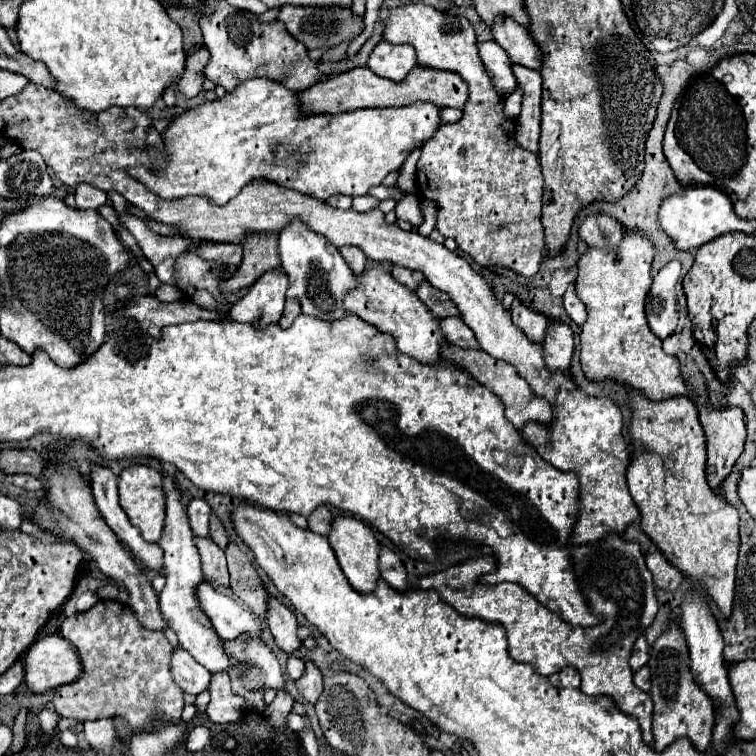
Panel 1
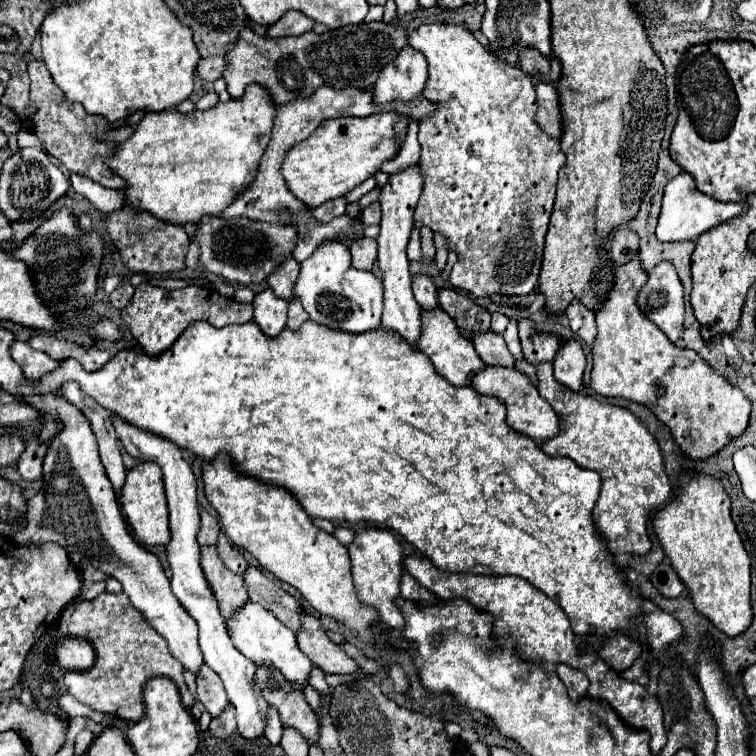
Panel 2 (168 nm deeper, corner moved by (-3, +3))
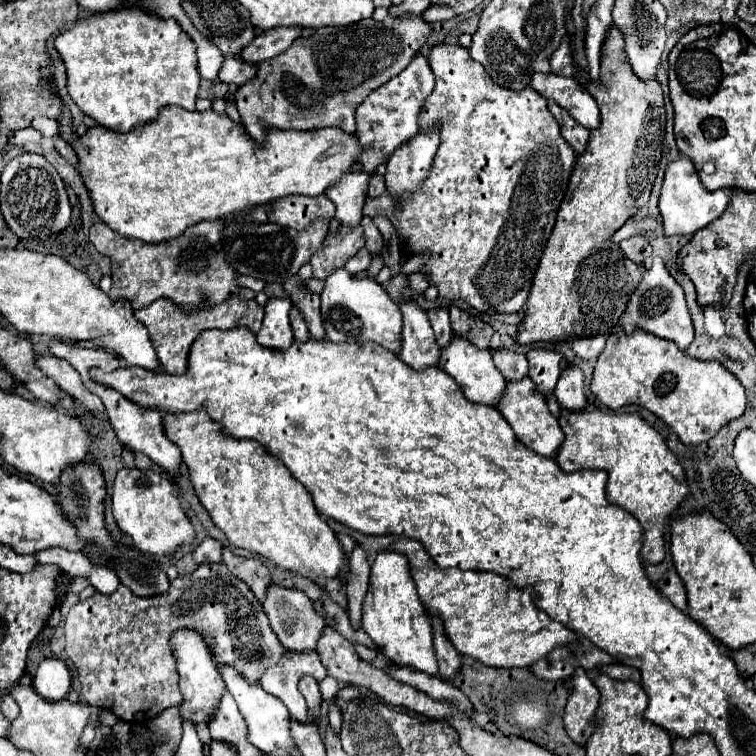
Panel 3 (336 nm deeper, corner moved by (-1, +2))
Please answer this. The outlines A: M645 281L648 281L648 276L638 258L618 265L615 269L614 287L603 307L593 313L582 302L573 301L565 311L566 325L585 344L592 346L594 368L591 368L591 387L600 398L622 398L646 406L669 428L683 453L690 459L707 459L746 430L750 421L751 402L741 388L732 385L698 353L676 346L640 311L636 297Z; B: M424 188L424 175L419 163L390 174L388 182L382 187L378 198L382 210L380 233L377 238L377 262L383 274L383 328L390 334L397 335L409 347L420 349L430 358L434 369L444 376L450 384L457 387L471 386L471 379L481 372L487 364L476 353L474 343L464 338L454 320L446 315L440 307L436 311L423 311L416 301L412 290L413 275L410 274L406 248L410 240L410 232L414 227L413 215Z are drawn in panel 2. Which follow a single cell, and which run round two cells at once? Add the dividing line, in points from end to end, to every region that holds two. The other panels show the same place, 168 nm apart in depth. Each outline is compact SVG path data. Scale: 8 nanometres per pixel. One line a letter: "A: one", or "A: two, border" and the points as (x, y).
A: two, border (595, 313), (596, 335), (593, 345)
B: two, border (423, 311), (422, 332), (419, 335), (418, 347)

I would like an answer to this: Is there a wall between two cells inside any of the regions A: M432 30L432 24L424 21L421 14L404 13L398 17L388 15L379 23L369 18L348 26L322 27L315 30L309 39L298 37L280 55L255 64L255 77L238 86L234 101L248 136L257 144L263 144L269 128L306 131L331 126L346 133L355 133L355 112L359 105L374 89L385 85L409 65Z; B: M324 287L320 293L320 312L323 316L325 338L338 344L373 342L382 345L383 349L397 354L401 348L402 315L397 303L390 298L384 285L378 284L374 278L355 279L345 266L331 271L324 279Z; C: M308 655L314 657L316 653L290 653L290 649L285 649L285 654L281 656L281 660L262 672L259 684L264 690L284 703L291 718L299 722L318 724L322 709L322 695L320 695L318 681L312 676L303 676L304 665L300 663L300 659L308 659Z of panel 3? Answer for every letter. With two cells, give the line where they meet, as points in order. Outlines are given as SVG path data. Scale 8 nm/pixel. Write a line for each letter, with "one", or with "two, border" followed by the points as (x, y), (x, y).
A: one
B: one
C: two, border (303, 676), (298, 680), (297, 686), (311, 713), (312, 722)

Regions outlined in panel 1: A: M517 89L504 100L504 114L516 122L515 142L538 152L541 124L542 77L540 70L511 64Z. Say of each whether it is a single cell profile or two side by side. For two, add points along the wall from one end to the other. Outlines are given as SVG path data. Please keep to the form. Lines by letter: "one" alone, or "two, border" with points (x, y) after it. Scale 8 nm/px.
A: two, border (518, 86), (521, 90), (521, 110), (516, 121)

